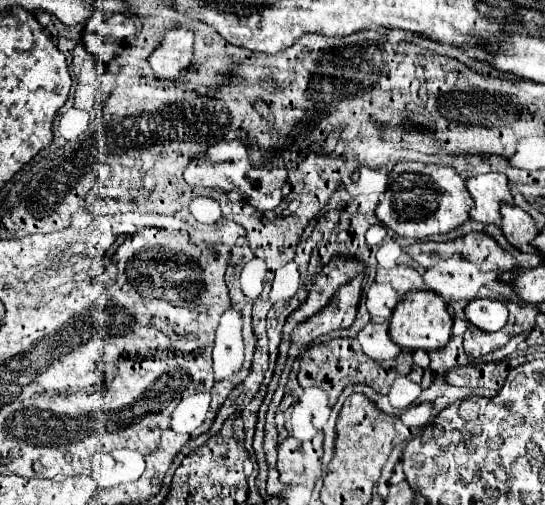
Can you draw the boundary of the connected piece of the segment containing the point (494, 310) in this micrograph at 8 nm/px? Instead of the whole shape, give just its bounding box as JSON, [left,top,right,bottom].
[465,298,507,332]

